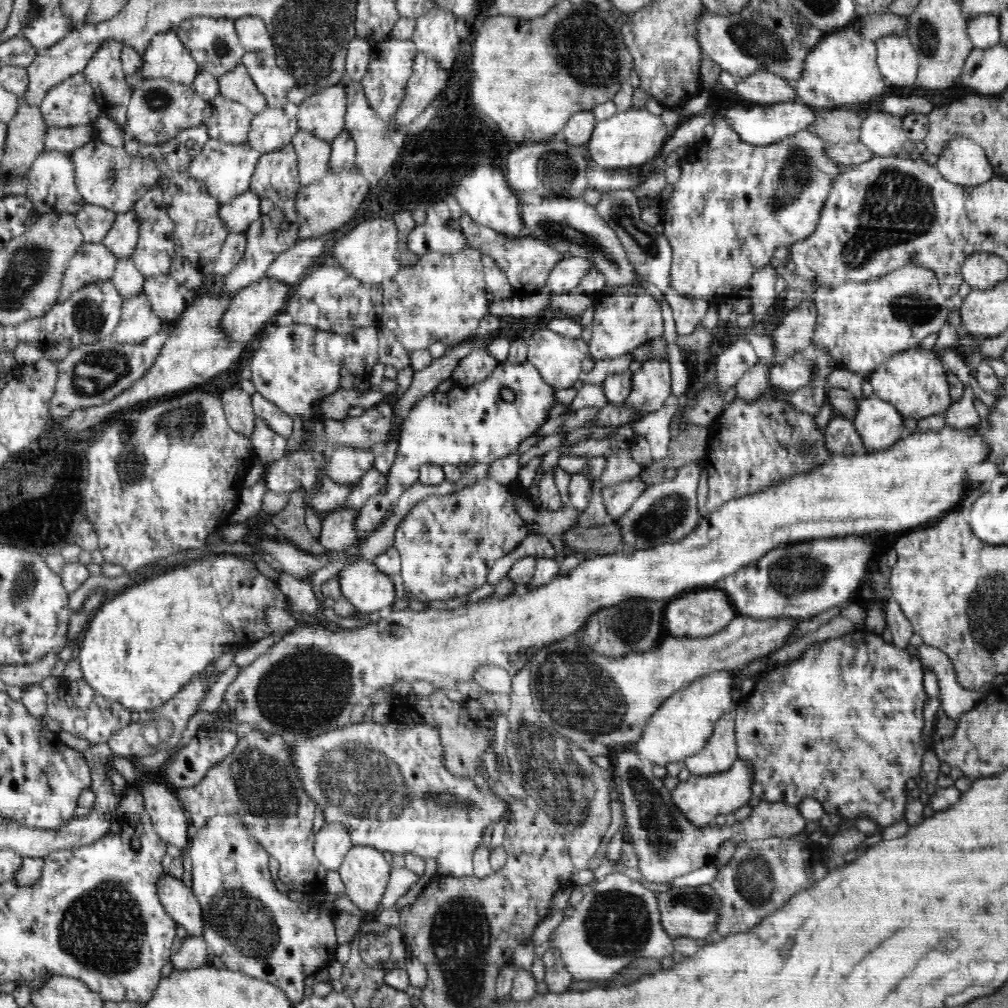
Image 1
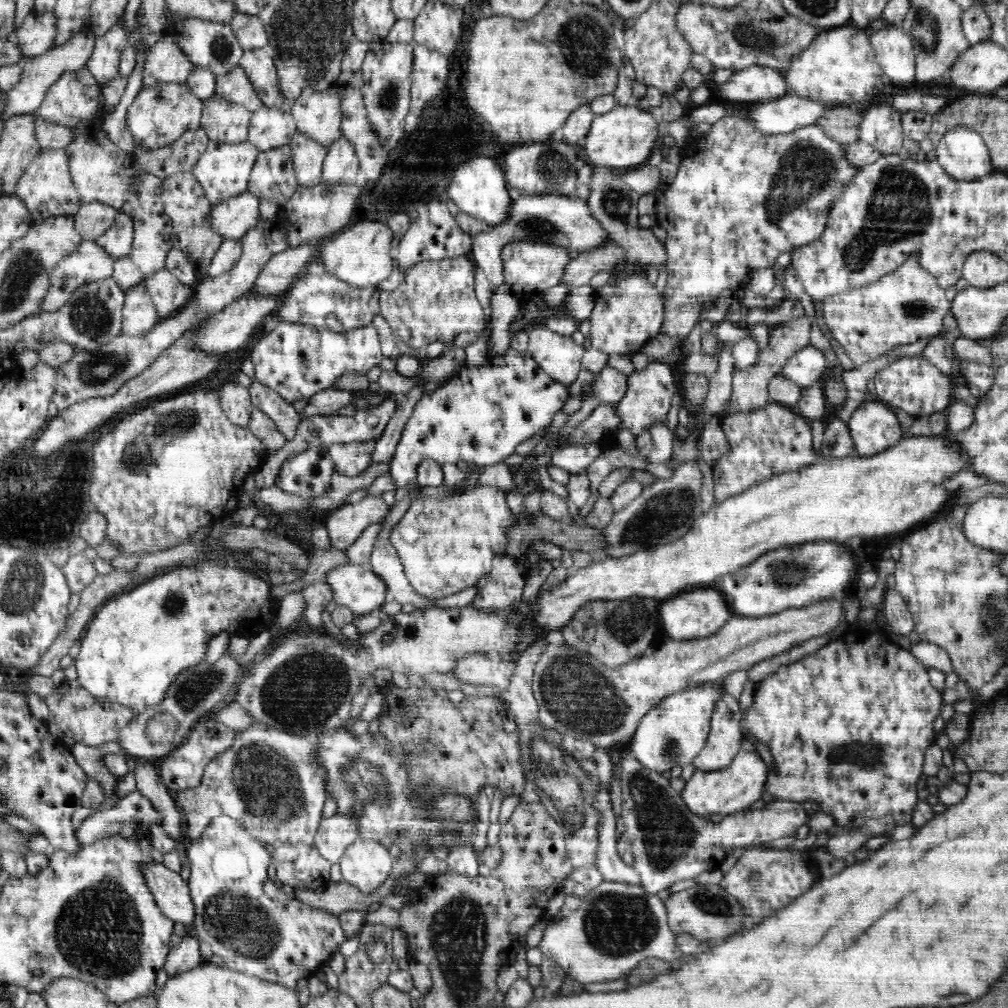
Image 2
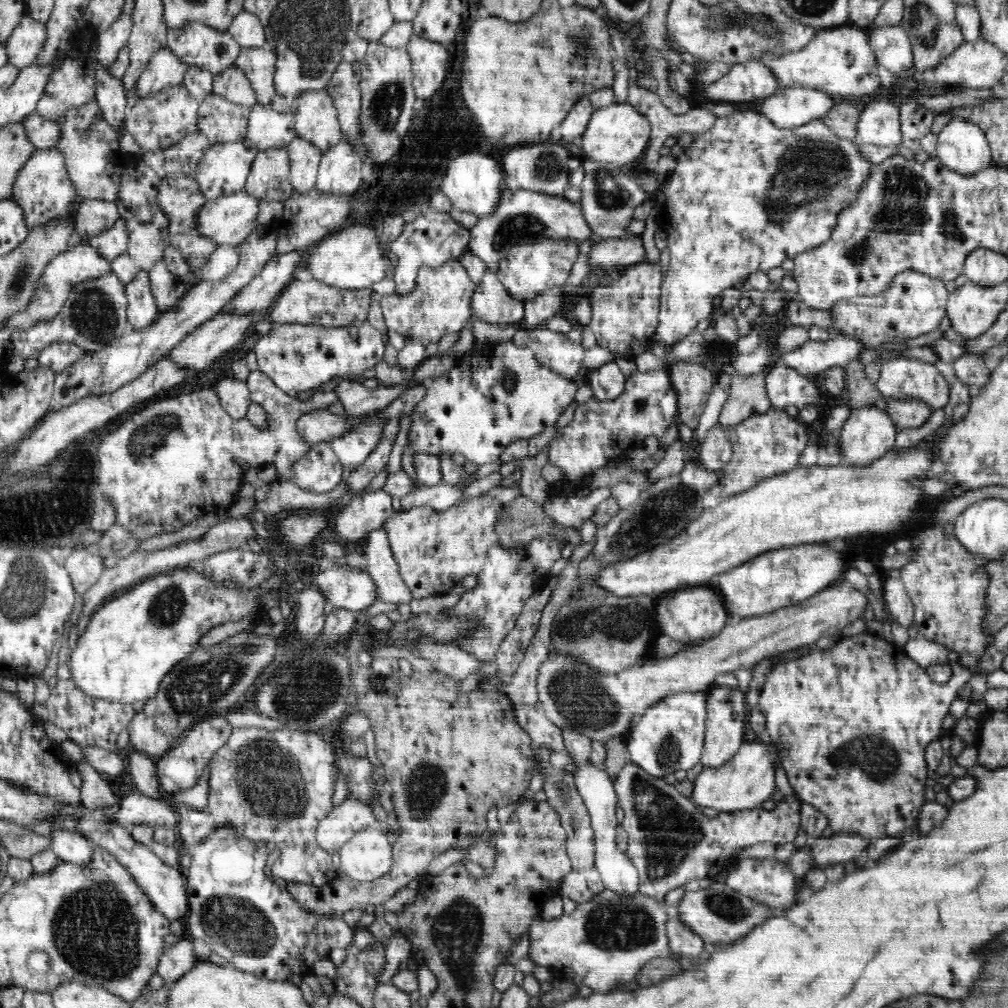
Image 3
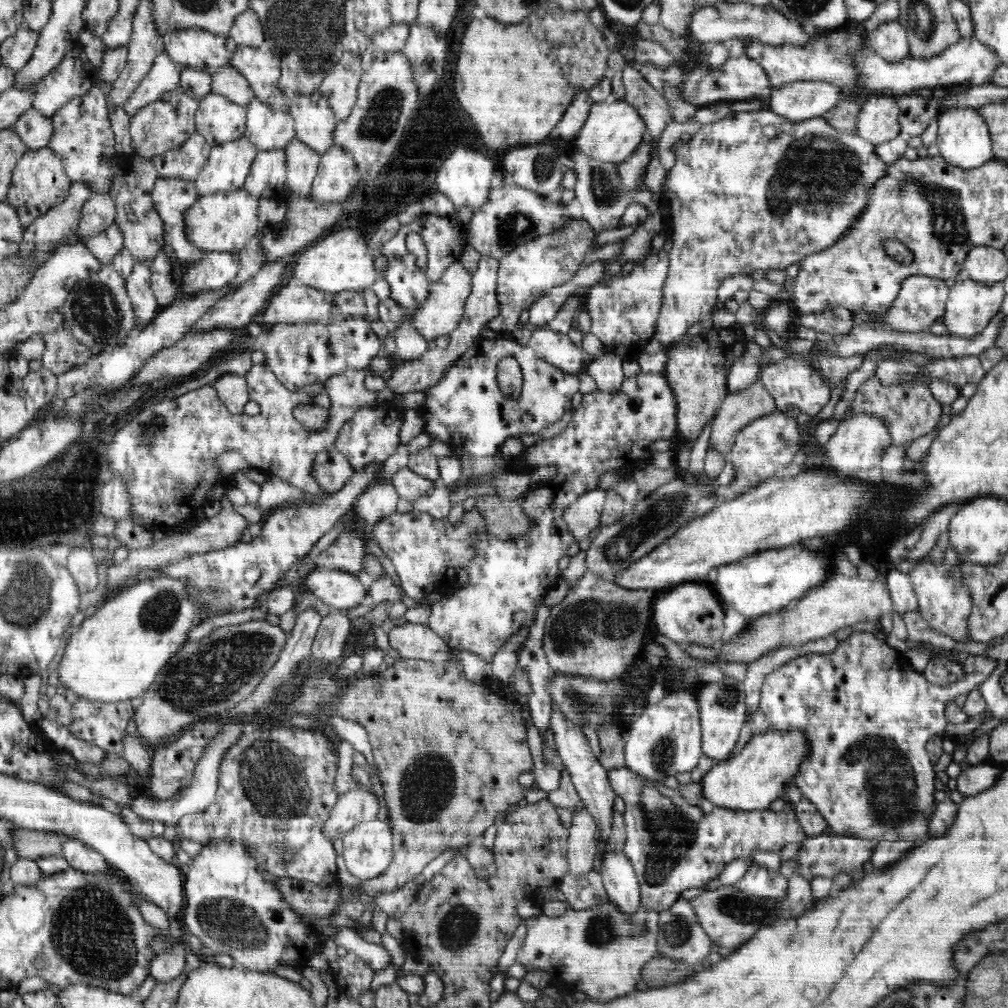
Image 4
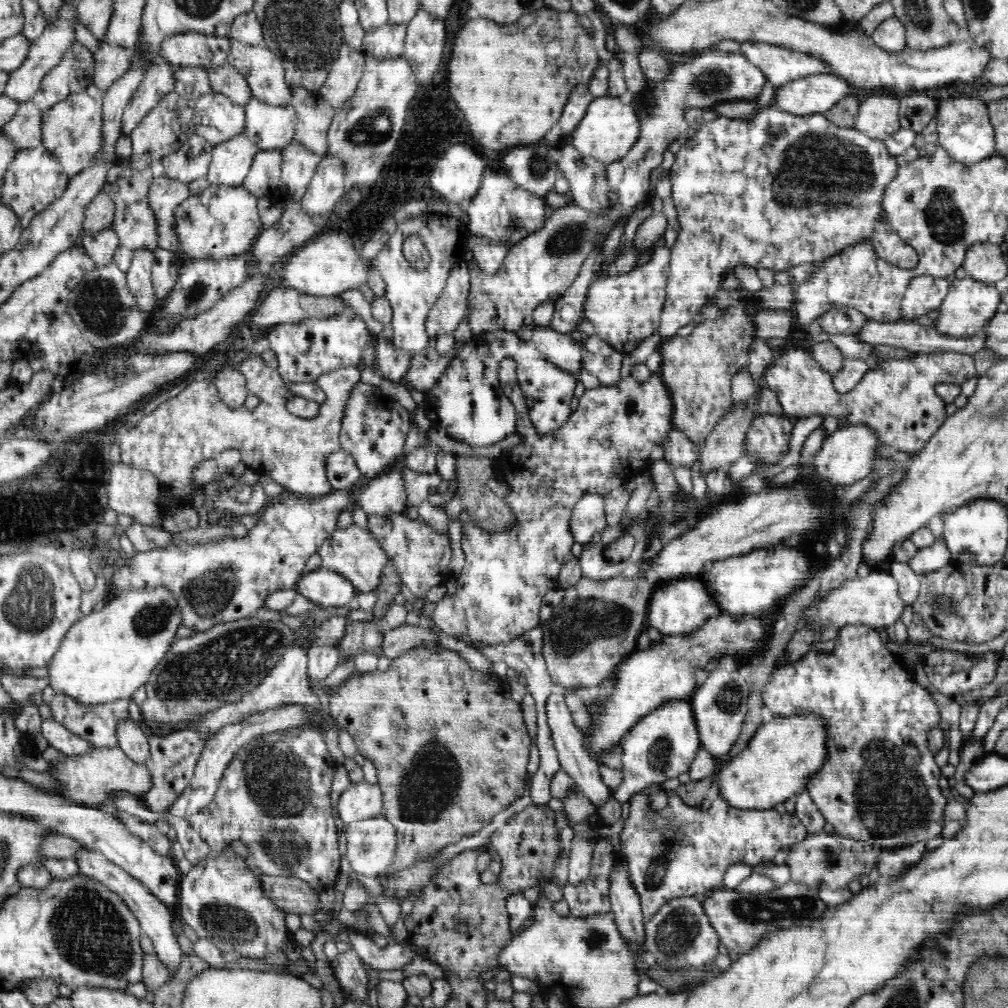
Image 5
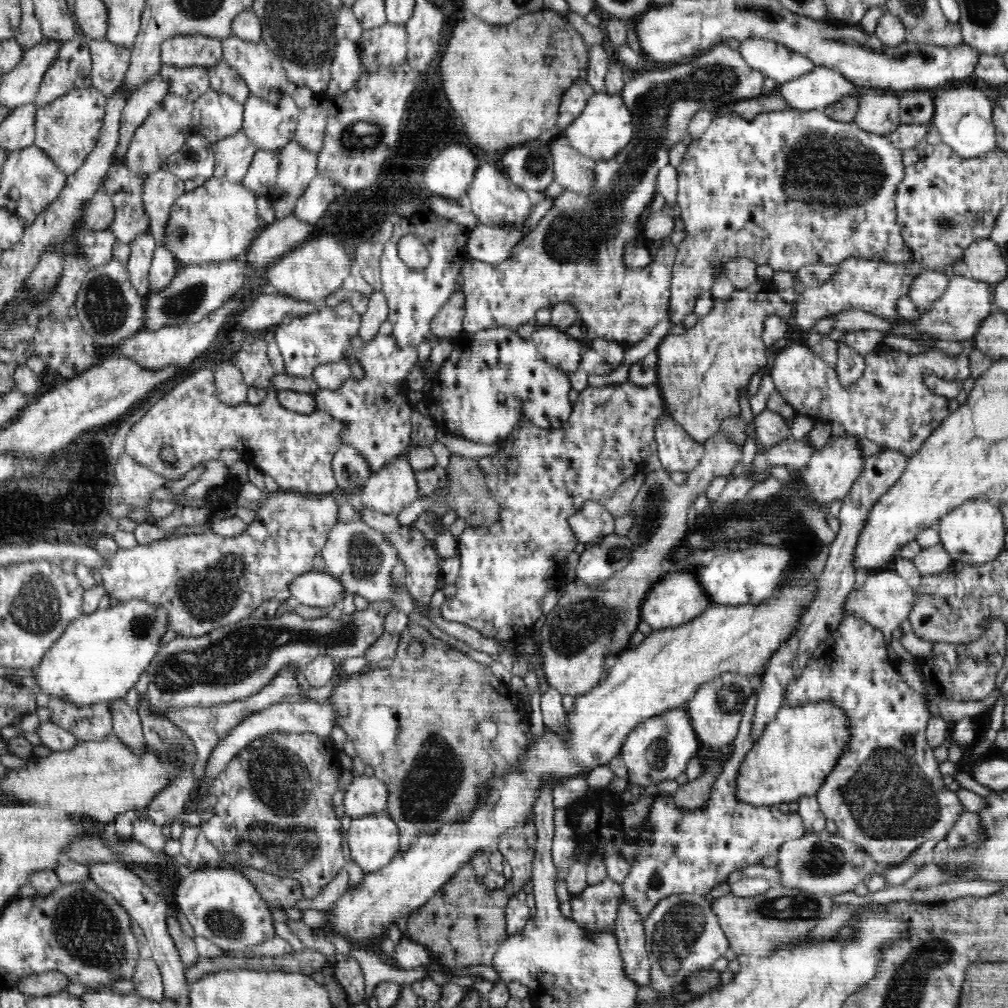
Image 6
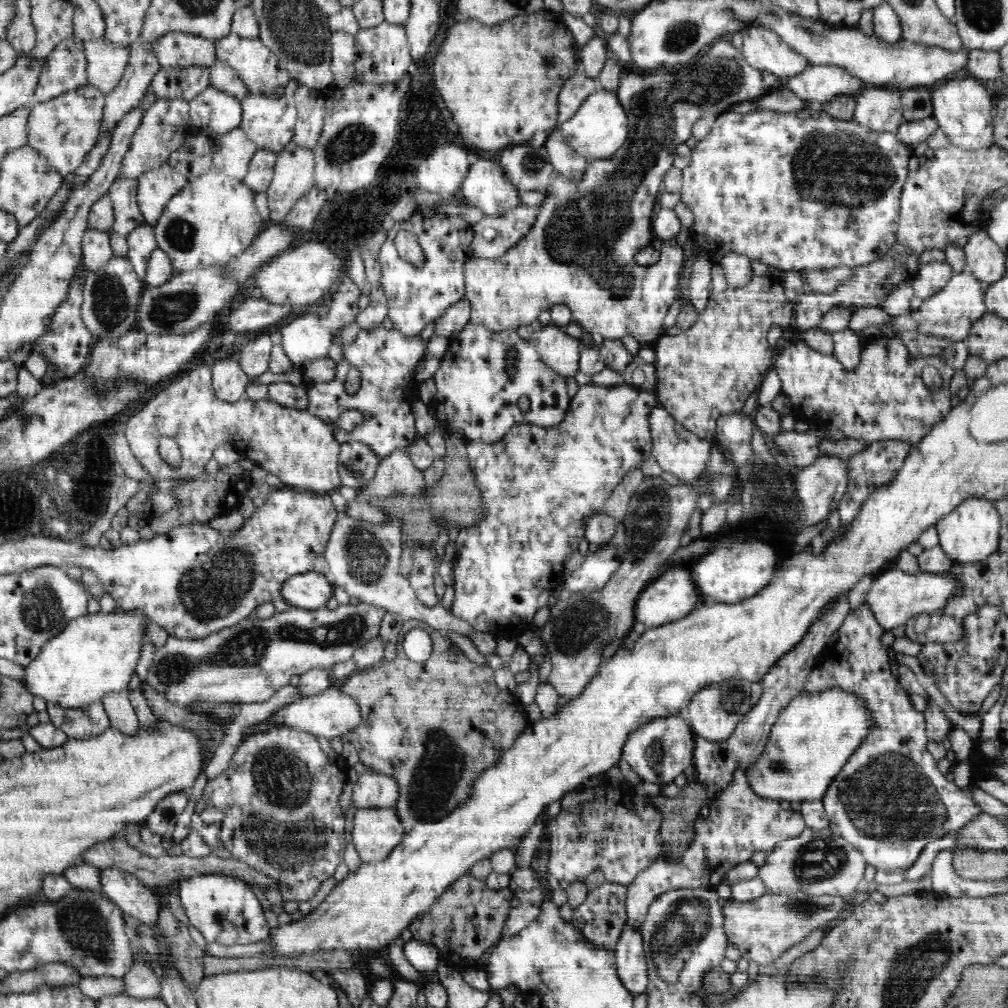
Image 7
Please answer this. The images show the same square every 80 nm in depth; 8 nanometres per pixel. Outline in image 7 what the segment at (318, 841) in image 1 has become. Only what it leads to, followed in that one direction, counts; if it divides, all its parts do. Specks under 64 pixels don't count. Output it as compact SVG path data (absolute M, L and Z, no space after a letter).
M366 772L359 776L356 783L353 784L351 804L356 809L364 808L365 806L368 808L372 808L373 806L376 808L394 808L396 802L399 800L399 796L400 788L398 781L394 777L378 772Z

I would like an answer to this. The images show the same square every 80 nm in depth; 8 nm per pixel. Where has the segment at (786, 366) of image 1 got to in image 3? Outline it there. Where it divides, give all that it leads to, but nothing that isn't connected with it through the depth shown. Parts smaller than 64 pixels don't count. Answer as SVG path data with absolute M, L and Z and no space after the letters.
M836 332L826 342L814 340L800 348L786 352L782 364L798 369L806 377L821 378L824 371L832 366L845 366L848 361L857 359L863 352L863 342L851 336Z

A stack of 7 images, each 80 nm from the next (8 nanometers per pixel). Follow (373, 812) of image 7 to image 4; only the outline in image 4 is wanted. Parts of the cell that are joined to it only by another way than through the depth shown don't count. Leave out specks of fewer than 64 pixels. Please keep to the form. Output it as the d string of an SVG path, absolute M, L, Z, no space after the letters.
M375 818L356 824L343 837L343 857L348 872L360 880L375 879L393 859L390 824Z

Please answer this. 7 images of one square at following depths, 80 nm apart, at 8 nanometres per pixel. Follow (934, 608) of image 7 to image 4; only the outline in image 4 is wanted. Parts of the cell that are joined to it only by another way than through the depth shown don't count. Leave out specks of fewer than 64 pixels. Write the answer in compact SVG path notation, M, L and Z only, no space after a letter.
M836 575L824 585L813 588L789 608L749 619L747 625L722 644L721 657L730 662L749 664L782 646L800 646L835 633L840 628L854 626L864 620L876 620L896 610L886 582Z

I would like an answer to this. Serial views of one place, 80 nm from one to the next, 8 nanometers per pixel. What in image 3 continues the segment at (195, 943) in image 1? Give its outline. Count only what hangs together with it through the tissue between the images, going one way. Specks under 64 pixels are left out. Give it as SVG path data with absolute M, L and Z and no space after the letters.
M183 937L177 944L165 949L157 967L157 975L167 985L180 980L186 972L189 972L199 960L194 951L190 937Z

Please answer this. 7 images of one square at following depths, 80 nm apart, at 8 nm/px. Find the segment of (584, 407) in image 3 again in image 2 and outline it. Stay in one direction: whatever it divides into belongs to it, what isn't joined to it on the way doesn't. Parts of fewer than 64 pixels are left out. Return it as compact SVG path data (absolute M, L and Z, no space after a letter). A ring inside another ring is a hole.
M659 360L651 361L642 370L634 371L628 375L627 390L616 406L616 415L622 416L622 426L630 428L636 437L646 430L651 424L666 421L666 414L670 410L670 399L675 392L674 373L671 365L664 364ZM578 444L560 447L558 452L554 451L551 456L551 464L566 470L570 475L586 474L586 468L600 456L600 446L598 444Z

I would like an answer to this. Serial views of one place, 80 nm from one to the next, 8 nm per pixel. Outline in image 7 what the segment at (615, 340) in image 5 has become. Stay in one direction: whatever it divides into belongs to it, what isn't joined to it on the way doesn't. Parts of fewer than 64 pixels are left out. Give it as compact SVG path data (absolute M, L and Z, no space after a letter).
M726 37L716 39L716 42L712 44L712 48L706 52L706 56L700 56L698 62L694 59L694 62L690 63L692 66L680 67L673 73L637 74L628 72L626 73L626 78L621 77L620 84L618 84L616 88L616 96L620 103L622 103L628 118L629 134L627 140L624 141L624 144L608 159L591 159L588 164L585 165L579 179L564 179L560 173L557 173L555 184L550 188L545 187L543 189L544 193L549 194L549 196L546 197L543 203L535 210L532 228L530 228L528 234L517 241L512 248L502 253L500 257L490 259L490 257L478 257L473 255L464 263L465 298L469 300L471 306L469 324L482 324L492 332L507 331L510 329L516 331L522 324L528 325L534 322L540 312L550 310L554 304L565 304L570 307L573 322L591 334L598 332L604 339L612 340L618 340L624 338L624 336L632 336L632 338L635 338L643 346L658 340L661 336L661 326L664 316L666 316L668 308L674 304L674 298L676 298L678 278L680 278L679 268L681 268L684 258L683 248L677 244L675 246L661 246L658 262L652 264L652 266L638 266L638 264L634 262L634 255L638 249L643 249L644 246L648 246L650 240L654 240L655 238L654 231L652 231L652 210L654 210L654 204L656 204L658 190L662 188L662 178L664 178L666 170L668 170L670 166L673 166L676 146L685 143L693 136L690 124L694 124L694 122L696 122L700 116L704 116L706 112L710 112L710 114L720 114L720 112L724 112L726 108L730 108L730 106L736 104L736 102L757 100L761 98L767 90L762 81L761 71L748 65L748 60L744 57L741 50L734 48L730 40Z

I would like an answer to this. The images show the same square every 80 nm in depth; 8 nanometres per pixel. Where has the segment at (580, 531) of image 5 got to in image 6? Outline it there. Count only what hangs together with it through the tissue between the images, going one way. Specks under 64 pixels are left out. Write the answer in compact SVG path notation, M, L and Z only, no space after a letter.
M588 500L584 508L570 517L572 533L580 543L599 542L615 533L615 518L596 500Z

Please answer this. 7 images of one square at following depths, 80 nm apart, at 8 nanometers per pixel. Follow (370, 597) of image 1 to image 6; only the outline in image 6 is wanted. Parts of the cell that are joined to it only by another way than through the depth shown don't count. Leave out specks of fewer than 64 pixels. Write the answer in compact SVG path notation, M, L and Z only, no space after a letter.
M317 570L296 576L288 584L288 591L293 603L323 610L340 603L345 596L344 585L338 579Z

